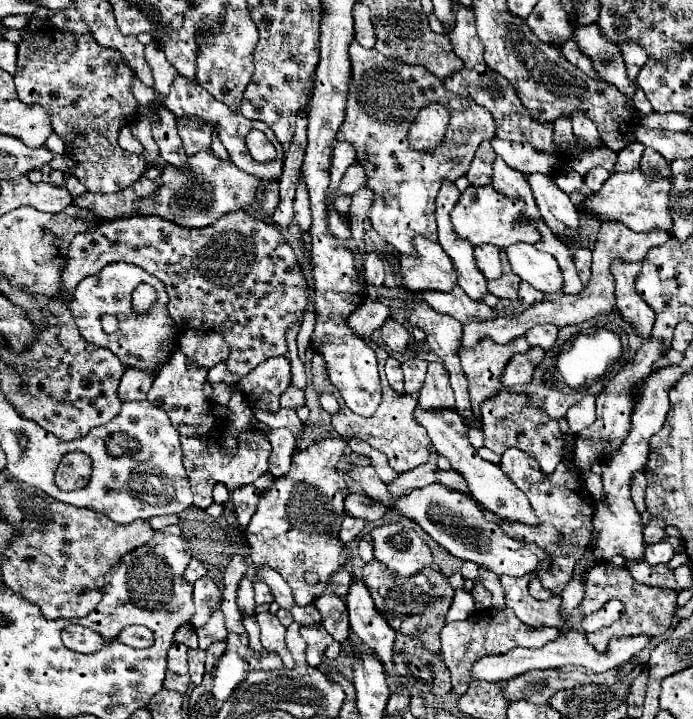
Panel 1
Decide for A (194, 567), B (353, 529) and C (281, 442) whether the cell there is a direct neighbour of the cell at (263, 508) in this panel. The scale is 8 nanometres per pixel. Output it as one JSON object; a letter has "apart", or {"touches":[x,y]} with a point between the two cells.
{"A":"apart","B":{"touches":[339,530]},"C":{"touches":[289,465]}}

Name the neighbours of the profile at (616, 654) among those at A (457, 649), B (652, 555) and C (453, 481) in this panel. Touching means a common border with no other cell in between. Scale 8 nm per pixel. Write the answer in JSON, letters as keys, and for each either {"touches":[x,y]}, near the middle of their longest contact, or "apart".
{"A":{"touches":[509,651]},"B":"apart","C":"apart"}

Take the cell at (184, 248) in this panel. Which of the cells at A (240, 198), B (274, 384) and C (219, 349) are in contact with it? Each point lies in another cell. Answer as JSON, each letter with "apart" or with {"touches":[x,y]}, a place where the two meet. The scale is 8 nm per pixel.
{"A":{"touches":[187,227]},"B":{"touches":[261,363]},"C":{"touches":[215,332]}}

